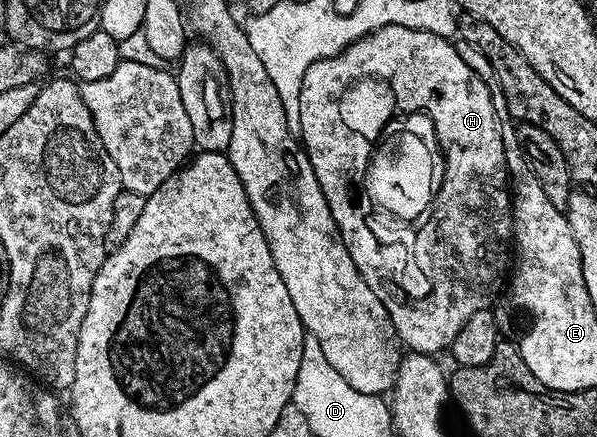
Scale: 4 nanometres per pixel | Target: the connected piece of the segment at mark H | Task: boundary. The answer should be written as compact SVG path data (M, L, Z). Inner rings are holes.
M387 25L363 36L350 47L344 47L338 55L315 61L315 65L303 73L303 85L295 107L299 142L311 161L311 169L315 169L323 197L327 197L331 217L335 217L342 235L354 235L354 239L347 242L347 253L351 253L351 261L355 261L355 269L359 269L363 281L371 285L371 293L375 293L375 297L383 303L395 325L398 340L416 354L435 355L440 347L448 348L471 313L492 308L498 302L511 267L511 248L515 243L511 180L503 149L503 131L497 128L499 109L491 101L489 86L476 75L471 65L467 65L467 61L463 61L463 57L459 57L456 46L450 40L430 31ZM408 112L429 115L445 158L444 183L435 196L435 207L441 210L441 232L437 235L437 248L433 251L432 287L427 299L435 307L430 311L423 307L424 304L416 303L410 294L410 288L415 283L405 270L411 263L411 256L395 249L395 229L384 233L369 231L364 213L353 200L353 175L364 172L370 162L370 159L361 159L361 151L357 151L357 163L353 163L353 155L349 155L349 147L357 143L353 135L380 136L385 122L392 115L397 117Z

